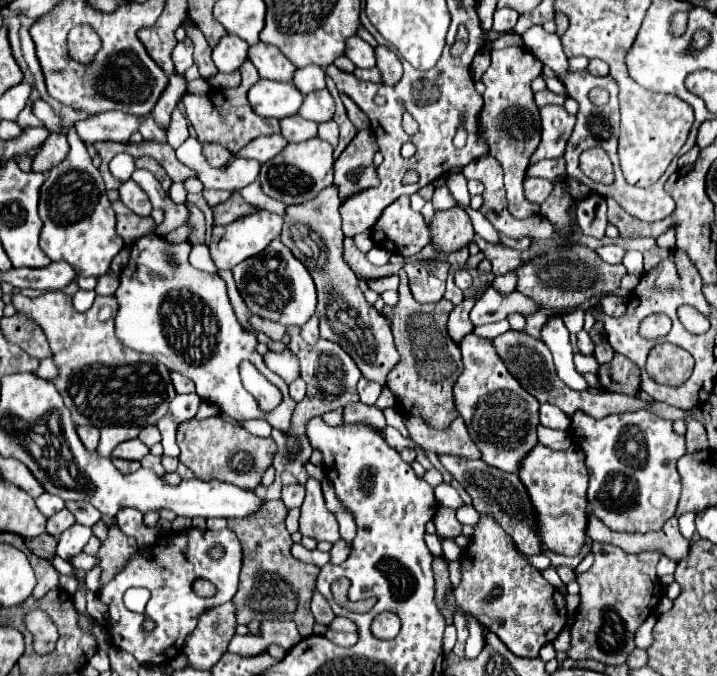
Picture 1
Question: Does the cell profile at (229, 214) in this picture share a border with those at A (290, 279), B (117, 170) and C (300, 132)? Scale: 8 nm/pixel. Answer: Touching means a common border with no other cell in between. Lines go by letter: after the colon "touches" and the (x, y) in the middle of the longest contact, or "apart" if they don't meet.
A: apart
B: apart
C: apart

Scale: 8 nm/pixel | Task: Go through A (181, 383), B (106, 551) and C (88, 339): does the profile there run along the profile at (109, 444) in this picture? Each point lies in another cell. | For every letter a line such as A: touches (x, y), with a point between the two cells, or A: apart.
A: apart
B: apart
C: touches (121, 426)

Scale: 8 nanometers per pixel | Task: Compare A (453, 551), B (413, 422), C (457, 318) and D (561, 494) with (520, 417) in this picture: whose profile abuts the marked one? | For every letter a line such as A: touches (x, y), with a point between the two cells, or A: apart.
A: apart
B: touches (470, 436)
C: touches (465, 336)
D: touches (524, 457)

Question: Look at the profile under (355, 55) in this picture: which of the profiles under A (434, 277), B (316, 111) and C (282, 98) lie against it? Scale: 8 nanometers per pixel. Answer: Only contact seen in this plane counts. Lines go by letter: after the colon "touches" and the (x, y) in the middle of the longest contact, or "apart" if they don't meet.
A: apart
B: apart
C: apart

